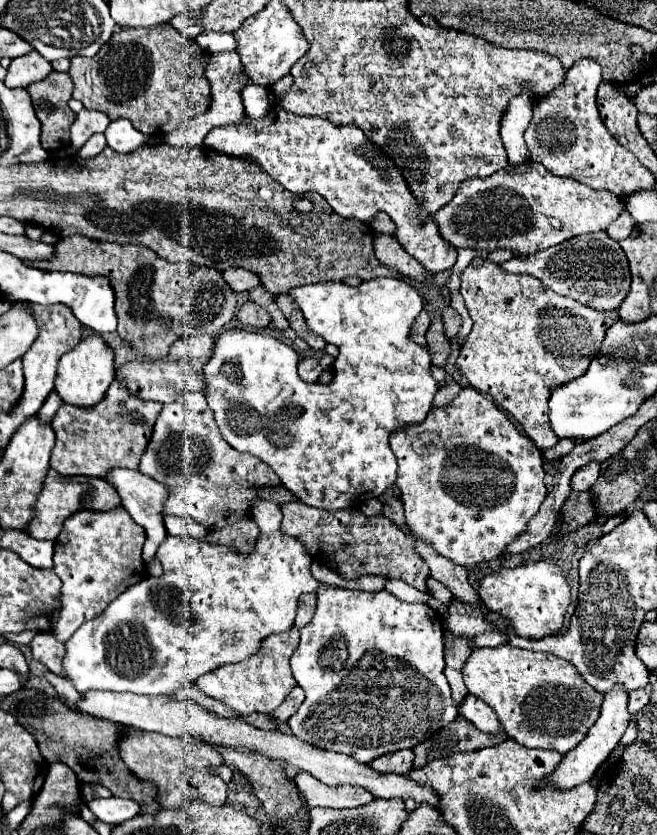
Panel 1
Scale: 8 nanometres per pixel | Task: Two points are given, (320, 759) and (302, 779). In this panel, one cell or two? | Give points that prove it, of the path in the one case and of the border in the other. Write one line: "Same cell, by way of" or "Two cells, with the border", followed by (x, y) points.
Two cells, with the border (301, 771), (309, 772), (317, 780), (329, 786), (350, 784), (351, 786), (367, 789), (373, 798)

